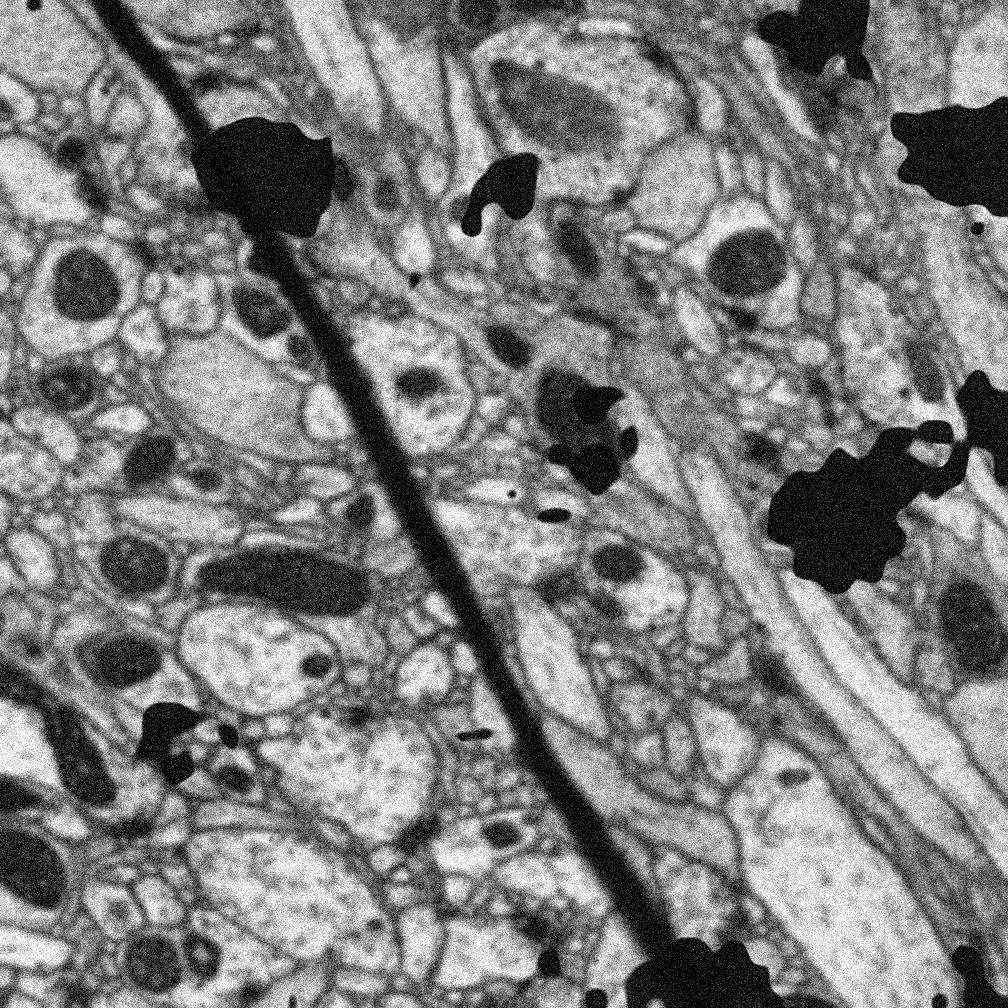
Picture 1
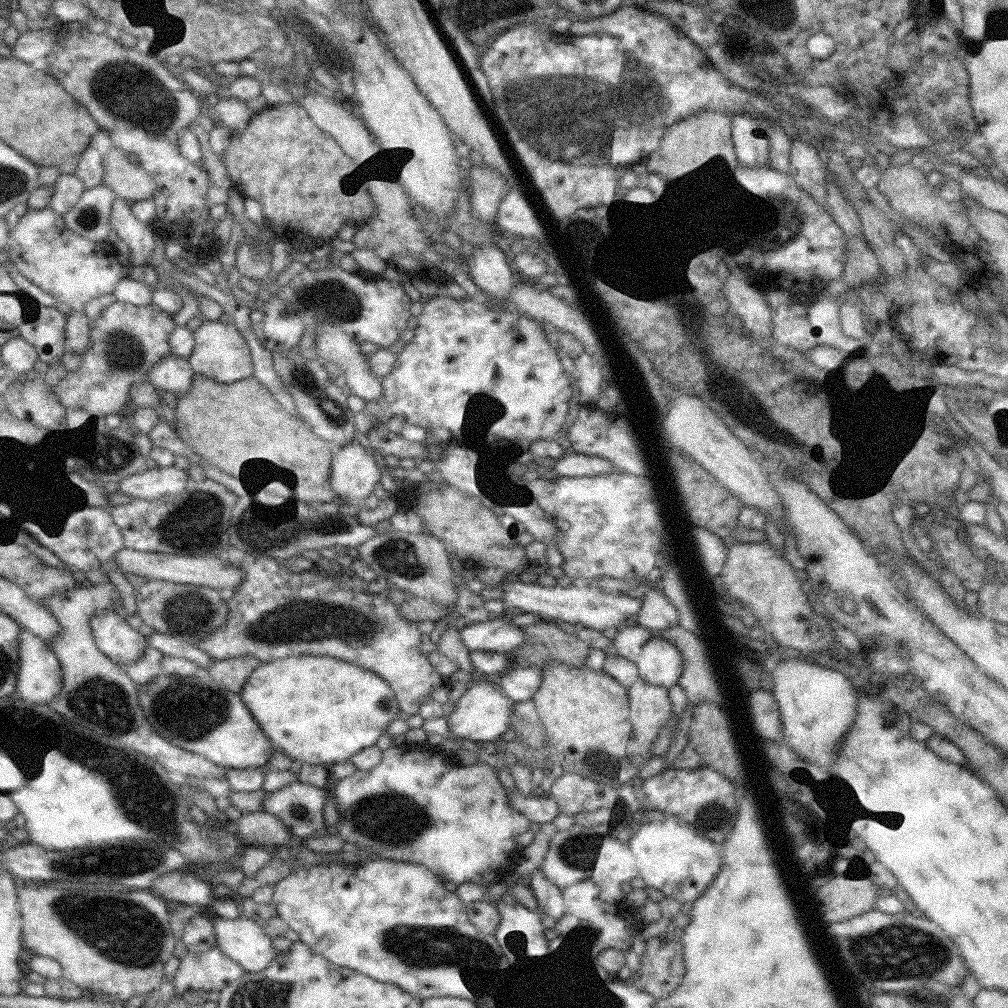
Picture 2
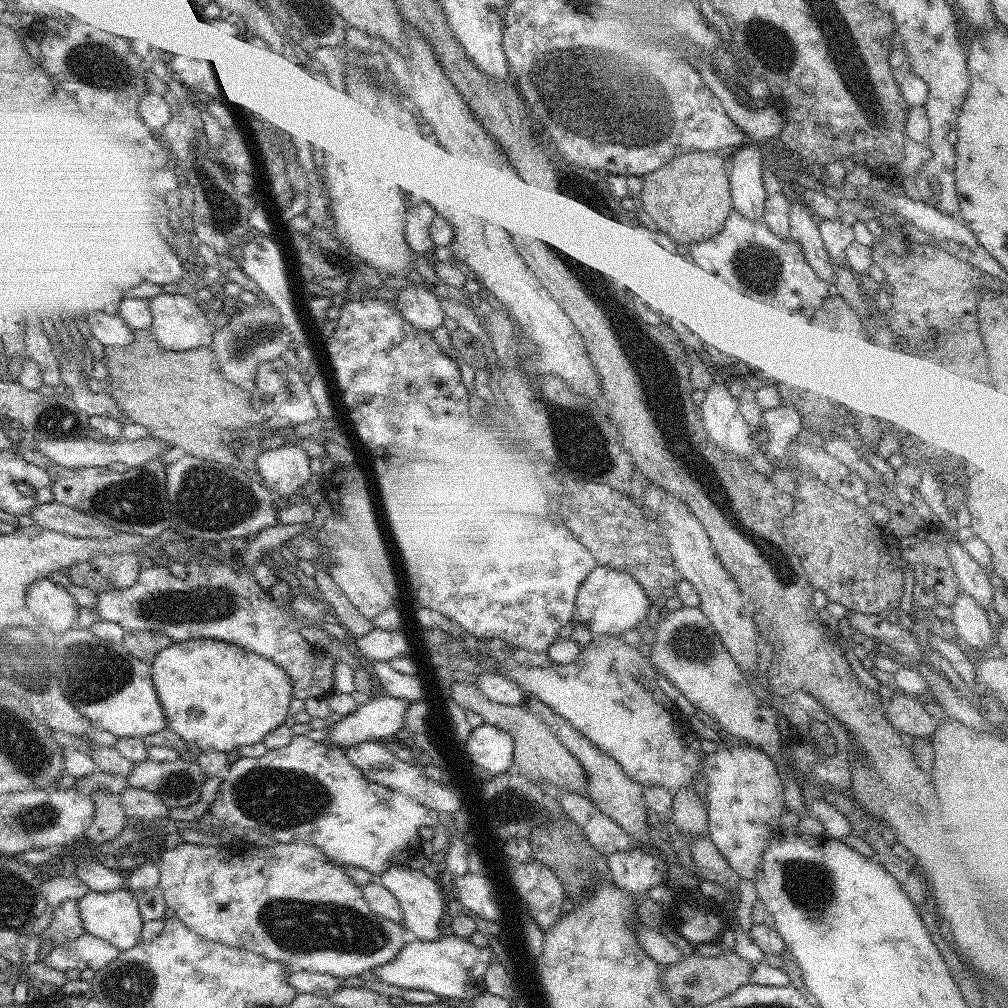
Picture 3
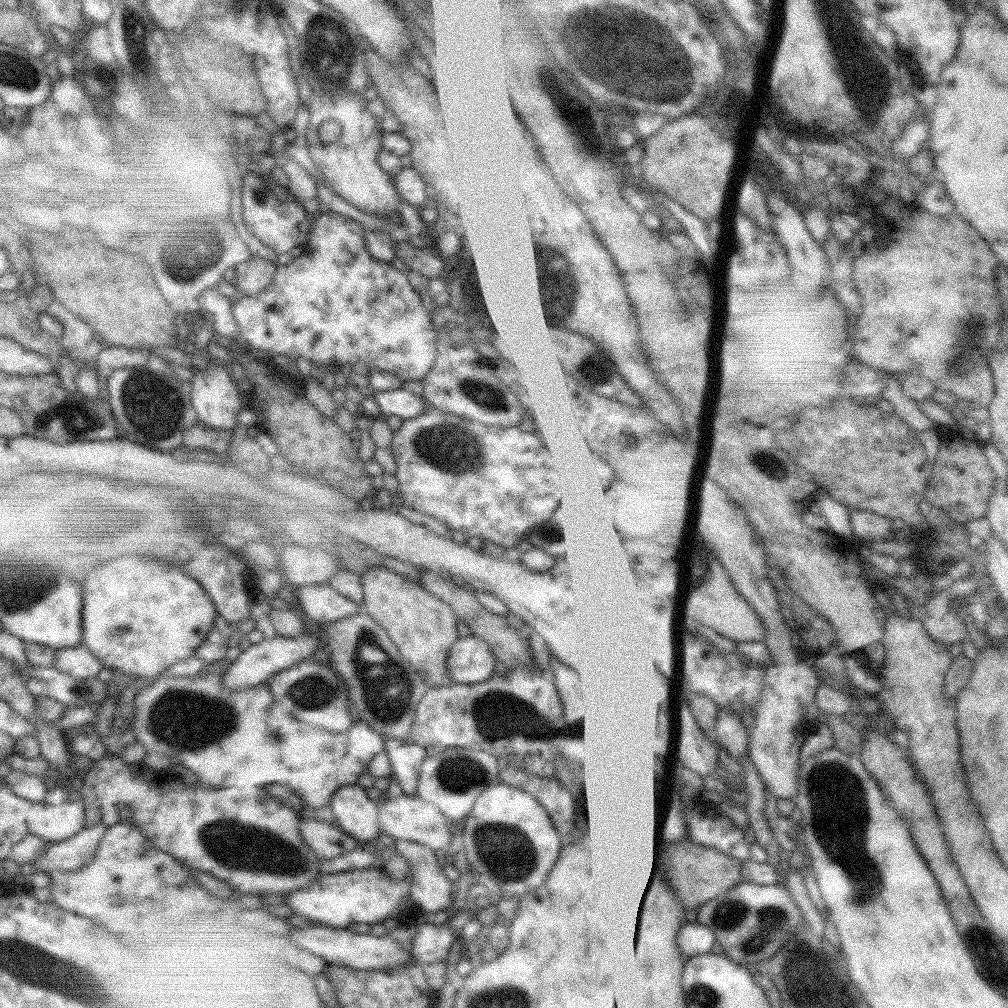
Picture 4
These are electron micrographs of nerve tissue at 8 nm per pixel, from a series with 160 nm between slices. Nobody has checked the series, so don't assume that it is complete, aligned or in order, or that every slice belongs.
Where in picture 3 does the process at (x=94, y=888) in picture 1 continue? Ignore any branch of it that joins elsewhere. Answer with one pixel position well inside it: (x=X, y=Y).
(x=85, y=953)

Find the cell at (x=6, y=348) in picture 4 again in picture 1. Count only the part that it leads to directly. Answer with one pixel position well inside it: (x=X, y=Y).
(x=131, y=419)

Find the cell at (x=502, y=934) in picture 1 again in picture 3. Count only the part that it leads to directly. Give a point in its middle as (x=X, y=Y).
(x=451, y=967)

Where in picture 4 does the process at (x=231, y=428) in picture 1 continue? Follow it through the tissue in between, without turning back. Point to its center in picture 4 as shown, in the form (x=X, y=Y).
(x=113, y=292)

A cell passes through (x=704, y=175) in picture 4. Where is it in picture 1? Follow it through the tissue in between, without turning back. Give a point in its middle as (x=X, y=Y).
(x=678, y=182)

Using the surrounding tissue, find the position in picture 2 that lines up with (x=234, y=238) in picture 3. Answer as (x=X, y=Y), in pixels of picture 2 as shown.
(x=263, y=260)

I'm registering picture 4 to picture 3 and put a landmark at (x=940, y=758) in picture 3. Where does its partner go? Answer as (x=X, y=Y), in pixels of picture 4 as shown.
(x=977, y=662)

